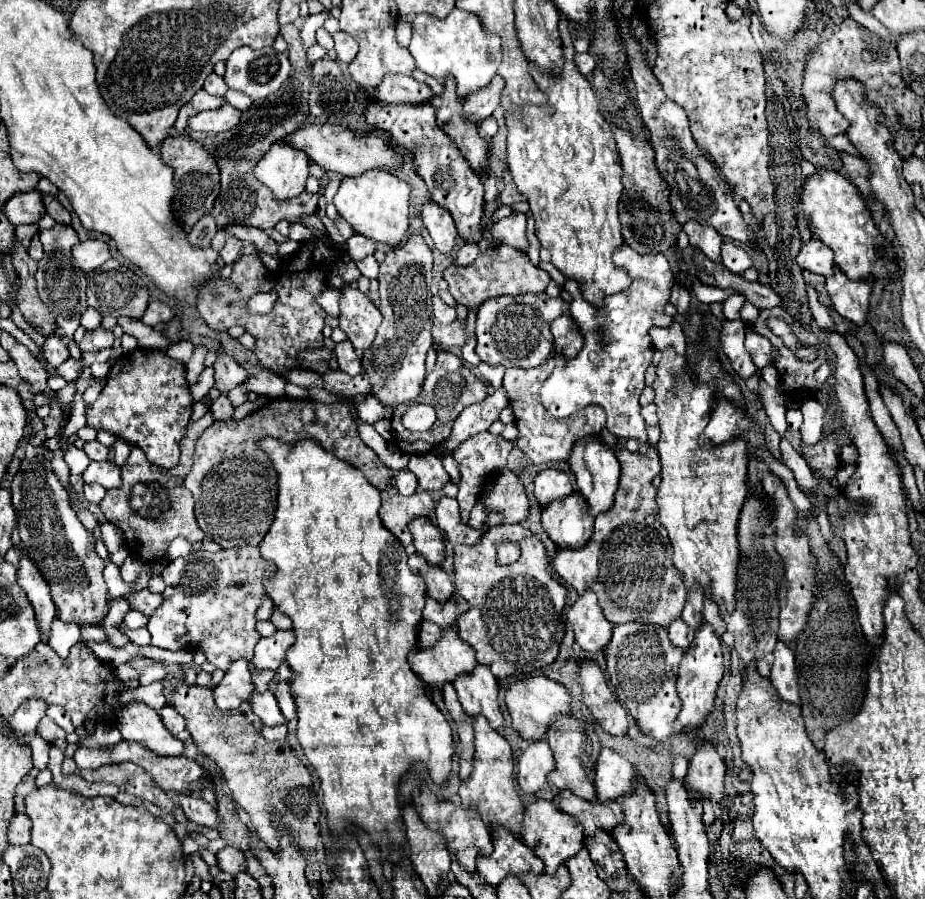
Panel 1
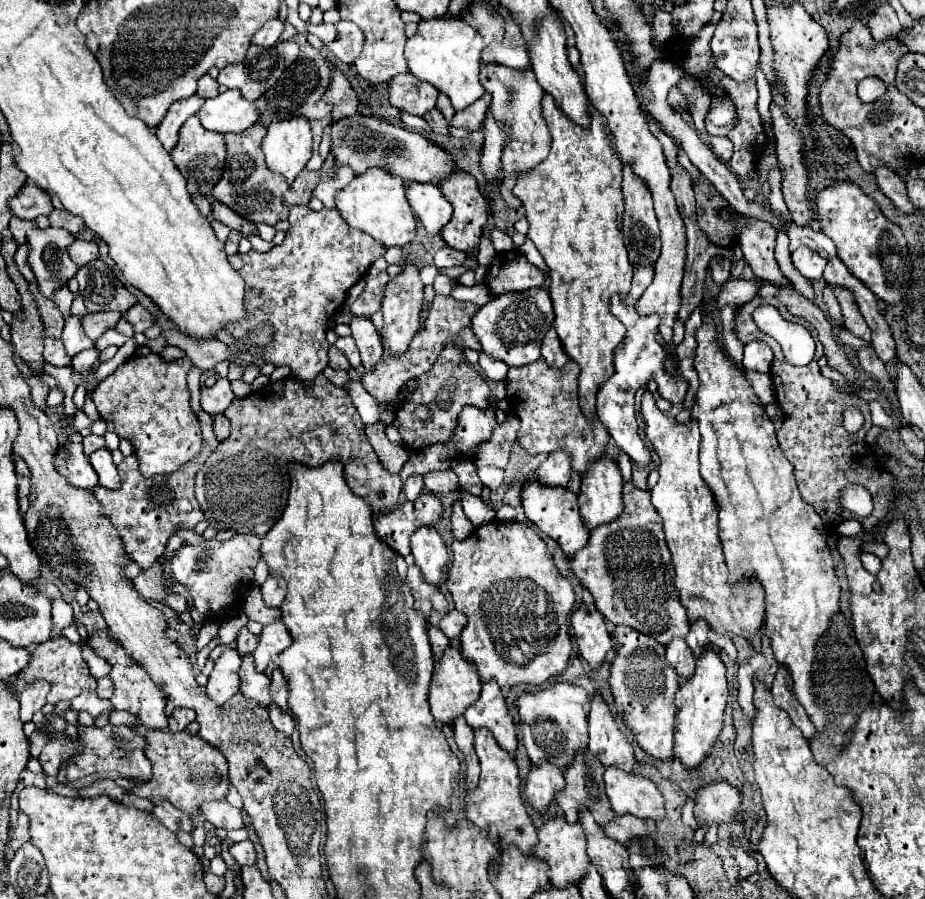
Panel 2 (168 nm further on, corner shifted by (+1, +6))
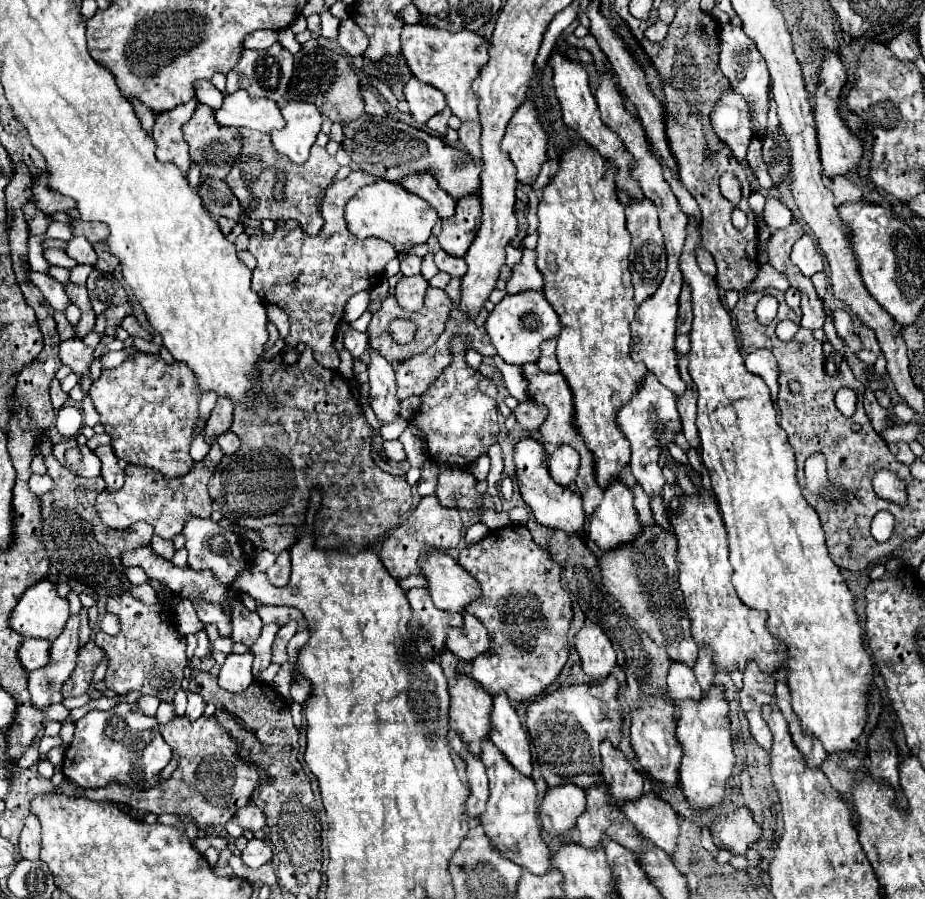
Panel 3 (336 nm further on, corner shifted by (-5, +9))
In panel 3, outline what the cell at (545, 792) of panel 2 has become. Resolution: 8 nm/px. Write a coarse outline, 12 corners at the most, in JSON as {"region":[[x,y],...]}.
{"region":[[572,783],[548,787],[542,827],[560,835],[576,823],[586,799]]}

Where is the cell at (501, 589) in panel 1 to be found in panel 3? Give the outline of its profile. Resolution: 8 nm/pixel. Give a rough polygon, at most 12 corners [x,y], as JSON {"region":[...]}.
{"region":[[528,527],[460,551],[490,633],[472,679],[536,699],[568,661],[562,565]]}

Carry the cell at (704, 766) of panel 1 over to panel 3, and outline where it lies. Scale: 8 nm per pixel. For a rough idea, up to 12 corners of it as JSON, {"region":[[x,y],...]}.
{"region":[[744,805],[716,815],[718,847],[744,855],[760,825]]}

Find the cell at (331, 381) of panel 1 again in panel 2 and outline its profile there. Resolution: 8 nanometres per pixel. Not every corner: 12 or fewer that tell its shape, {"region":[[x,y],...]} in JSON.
{"region":[[434,296],[408,352],[364,372],[364,388],[390,404],[428,372],[452,336],[480,352],[470,320],[478,306]]}

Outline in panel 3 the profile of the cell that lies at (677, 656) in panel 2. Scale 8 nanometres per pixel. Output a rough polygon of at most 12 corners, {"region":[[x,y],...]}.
{"region":[[672,661],[668,693],[674,701],[700,699],[692,667]]}

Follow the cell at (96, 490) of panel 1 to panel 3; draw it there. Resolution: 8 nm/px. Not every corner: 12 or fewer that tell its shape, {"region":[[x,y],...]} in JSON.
{"region":[[78,445],[82,461],[70,471],[80,477],[100,475],[101,462],[86,445]]}

